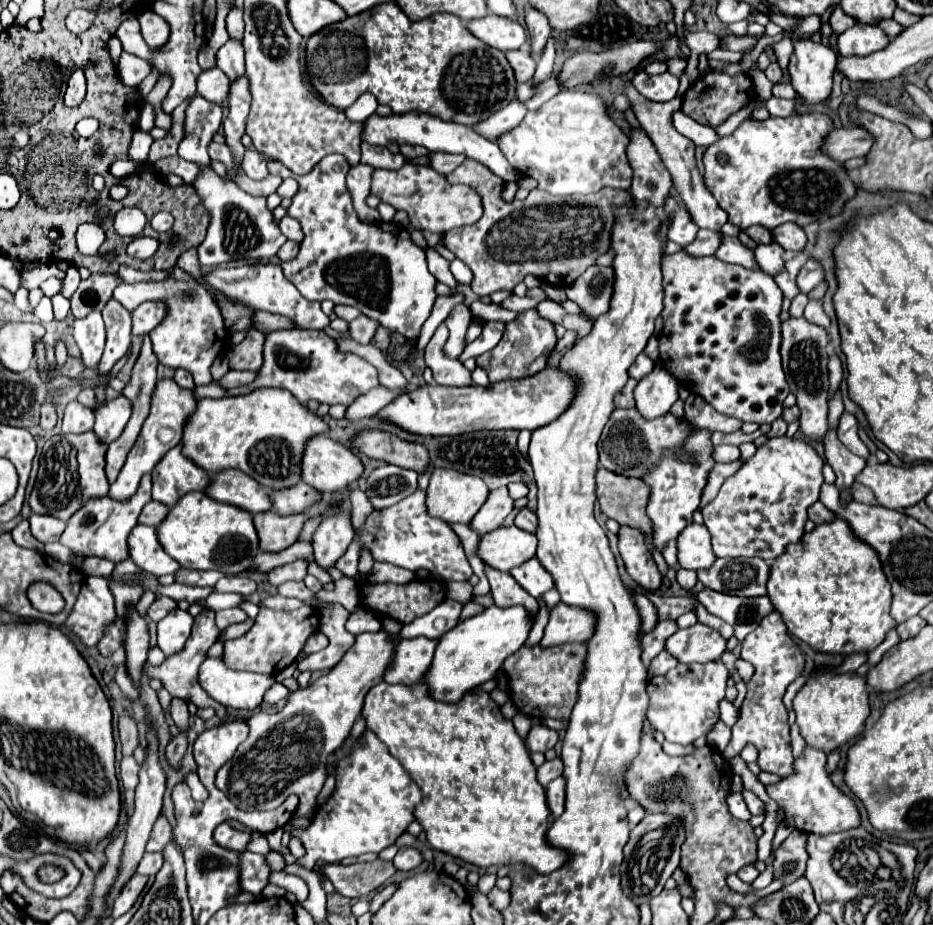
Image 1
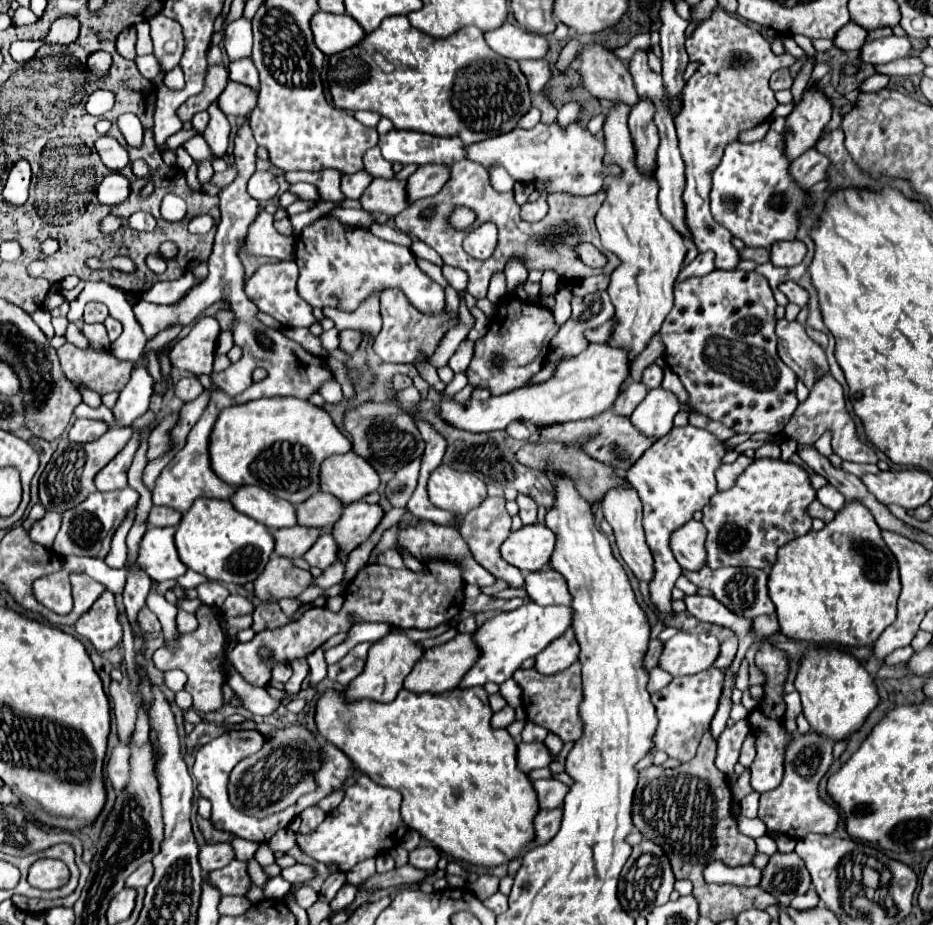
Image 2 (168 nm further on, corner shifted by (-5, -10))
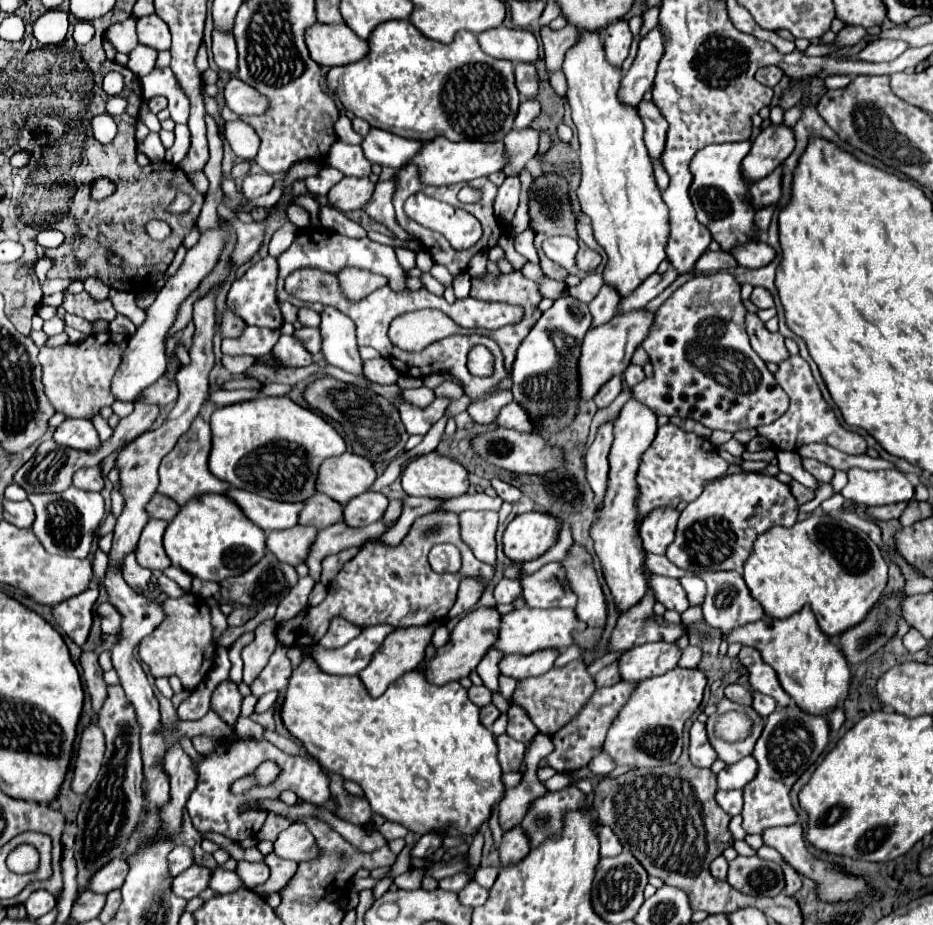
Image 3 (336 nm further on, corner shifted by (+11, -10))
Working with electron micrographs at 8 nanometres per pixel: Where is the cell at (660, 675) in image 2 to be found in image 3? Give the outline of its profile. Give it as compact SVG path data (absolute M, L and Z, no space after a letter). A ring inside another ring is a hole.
M618 682L614 686L604 686L604 688L598 688L592 698L588 700L588 704L584 706L584 710L568 724L564 726L562 730L558 730L554 736L552 736L552 742L554 742L554 752L548 756L548 764L556 770L556 772L562 772L562 770L578 770L582 766L586 766L596 748L602 746L604 738L606 738L606 732L612 724L612 720L618 716L618 712L624 708L624 704L628 702L630 694L636 690L638 682Z

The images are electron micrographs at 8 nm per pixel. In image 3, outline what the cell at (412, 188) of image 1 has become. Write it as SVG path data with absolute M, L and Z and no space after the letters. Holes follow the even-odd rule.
M344 178L328 192L328 202L342 212L360 210L372 198L374 188L376 184L368 178Z

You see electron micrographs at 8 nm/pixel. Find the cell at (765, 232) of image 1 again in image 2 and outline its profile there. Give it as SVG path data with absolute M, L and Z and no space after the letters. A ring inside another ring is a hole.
M742 248L738 254L740 254L740 260L752 260L756 264L770 262L770 252L766 248Z

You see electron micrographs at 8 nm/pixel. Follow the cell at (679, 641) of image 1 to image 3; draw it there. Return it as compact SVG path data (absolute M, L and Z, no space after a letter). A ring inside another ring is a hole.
M650 642L634 646L620 658L622 680L646 680L662 676L678 666L682 650L674 642Z

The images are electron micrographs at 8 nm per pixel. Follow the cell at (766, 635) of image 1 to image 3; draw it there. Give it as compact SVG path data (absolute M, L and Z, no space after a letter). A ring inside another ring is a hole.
M746 756L740 762L726 766L720 774L718 774L718 788L720 790L742 790L746 784L752 782L752 778L756 778L758 772L758 764L754 760L754 756Z

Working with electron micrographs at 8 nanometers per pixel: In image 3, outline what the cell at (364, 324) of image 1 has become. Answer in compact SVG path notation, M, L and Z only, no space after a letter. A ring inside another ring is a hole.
M302 328L294 332L296 336L300 336L300 340L304 342L304 346L308 346L308 350L312 354L318 354L322 348L322 336L320 336L320 328Z

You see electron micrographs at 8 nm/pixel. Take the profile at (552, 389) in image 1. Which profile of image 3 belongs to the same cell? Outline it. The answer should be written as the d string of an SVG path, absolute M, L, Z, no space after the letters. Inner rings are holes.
M646 310L626 312L624 316L622 314L614 316L604 326L588 330L588 334L586 334L584 342L582 342L582 352L580 352L580 360L578 360L578 396L580 396L582 402L592 400L598 394L598 390L612 376L624 374L624 370L630 364L630 358L632 358L634 350L648 336L648 328L652 324L652 318L654 318L654 314L650 314Z

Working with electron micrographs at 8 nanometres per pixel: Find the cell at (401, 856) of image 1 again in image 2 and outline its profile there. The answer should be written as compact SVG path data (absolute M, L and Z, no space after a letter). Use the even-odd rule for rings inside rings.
M434 846L416 848L416 850L410 852L410 864L420 868L420 870L436 870L438 860L440 860L440 854Z

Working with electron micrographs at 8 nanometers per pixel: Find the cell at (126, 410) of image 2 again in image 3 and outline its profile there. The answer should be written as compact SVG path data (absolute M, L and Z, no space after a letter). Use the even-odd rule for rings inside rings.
M224 222L218 224L216 230L210 230L210 232L204 232L198 240L198 244L194 248L190 248L186 252L186 258L182 262L182 266L178 268L178 272L168 278L168 282L164 284L164 288L158 292L158 298L156 302L148 308L146 312L146 322L136 330L134 336L130 336L128 340L128 346L126 350L122 352L122 362L112 378L112 386L110 386L110 392L114 396L114 400L120 400L120 402L134 402L140 392L144 388L148 388L152 382L156 382L164 372L166 372L166 356L164 356L164 336L168 332L168 326L172 326L174 318L176 318L176 310L178 310L178 304L192 292L196 290L198 282L214 268L216 260L218 260L218 254L222 250L222 244L224 244Z

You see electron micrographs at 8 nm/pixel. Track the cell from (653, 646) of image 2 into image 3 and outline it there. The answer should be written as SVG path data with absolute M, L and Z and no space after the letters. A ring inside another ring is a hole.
M612 662L608 664L606 668L602 668L598 674L596 674L596 686L610 686L610 684L616 684L620 680L620 672L618 672L618 662Z

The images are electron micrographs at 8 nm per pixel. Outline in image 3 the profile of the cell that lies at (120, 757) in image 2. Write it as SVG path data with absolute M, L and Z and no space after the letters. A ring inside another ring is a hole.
M90 724L82 732L82 740L80 740L80 750L78 750L74 780L72 780L74 792L78 794L88 792L88 788L92 786L92 782L100 772L102 758L104 758L104 734L96 724Z

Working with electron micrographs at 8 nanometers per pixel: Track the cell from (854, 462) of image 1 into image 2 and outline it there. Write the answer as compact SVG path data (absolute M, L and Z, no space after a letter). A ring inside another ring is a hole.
M860 502L846 504L822 530L810 530L808 534L780 546L776 562L768 574L768 592L776 606L780 632L784 636L850 648L874 644L884 628L894 622L900 588L896 558L882 540L874 516Z

